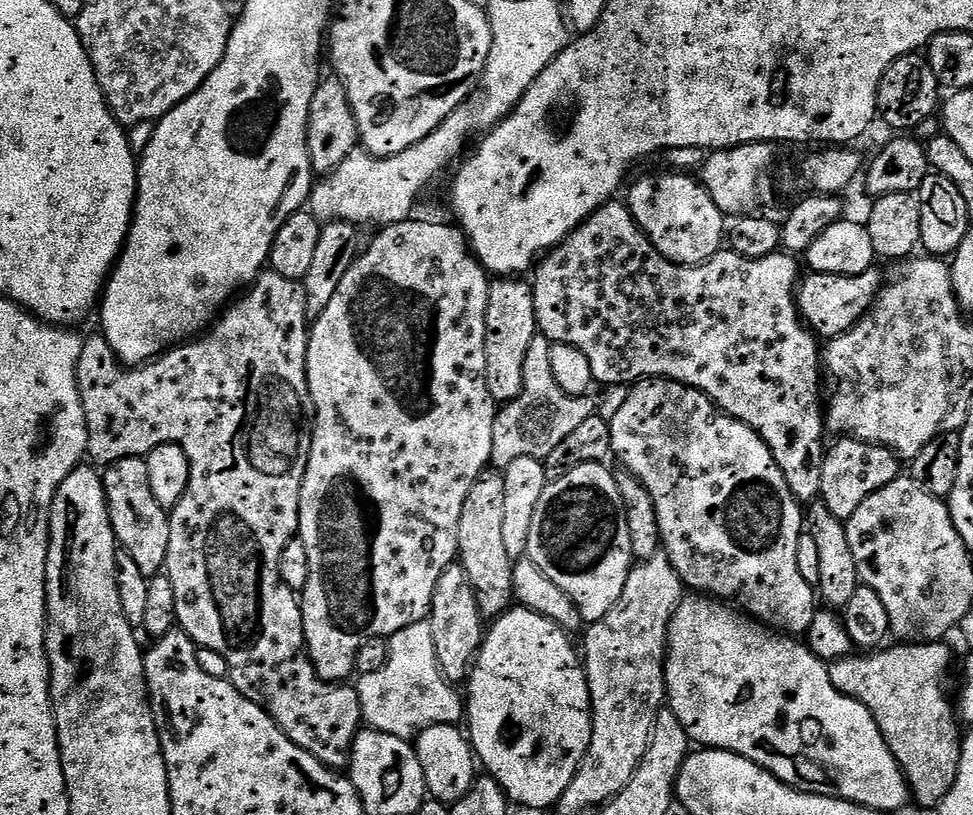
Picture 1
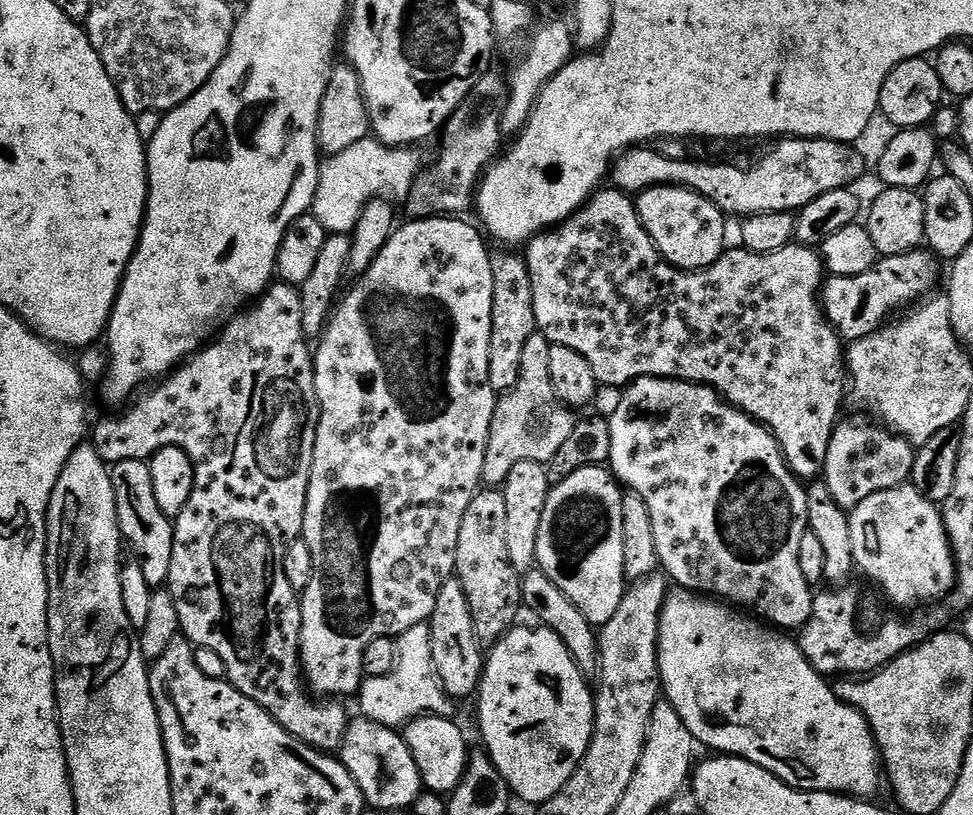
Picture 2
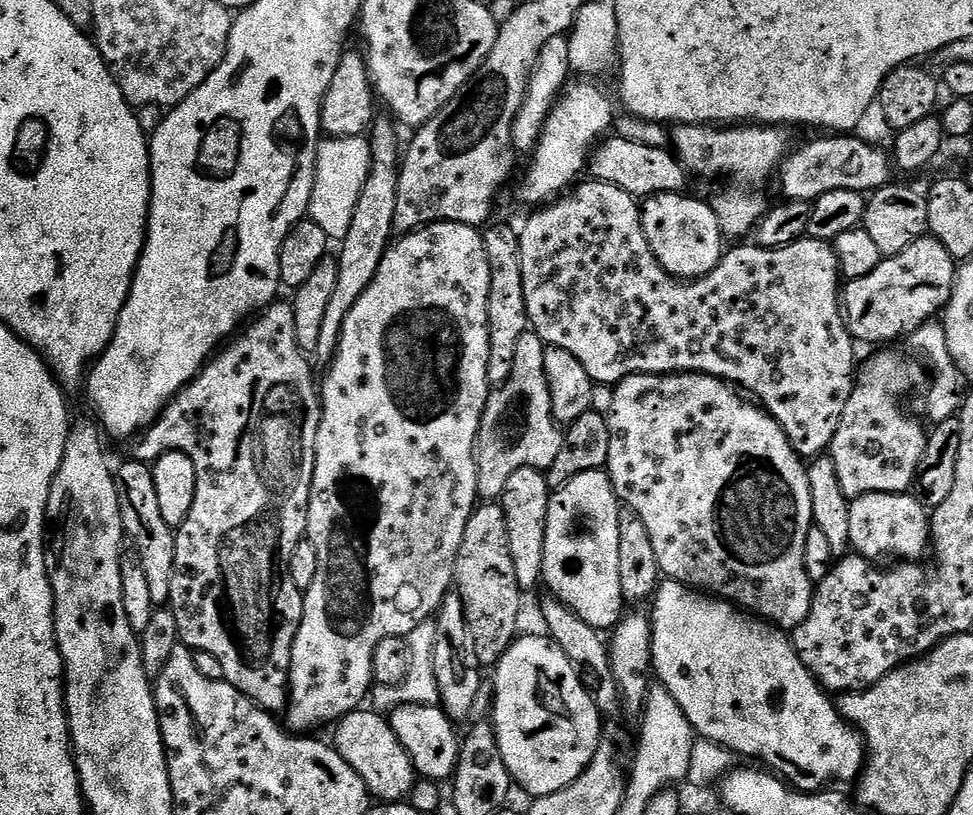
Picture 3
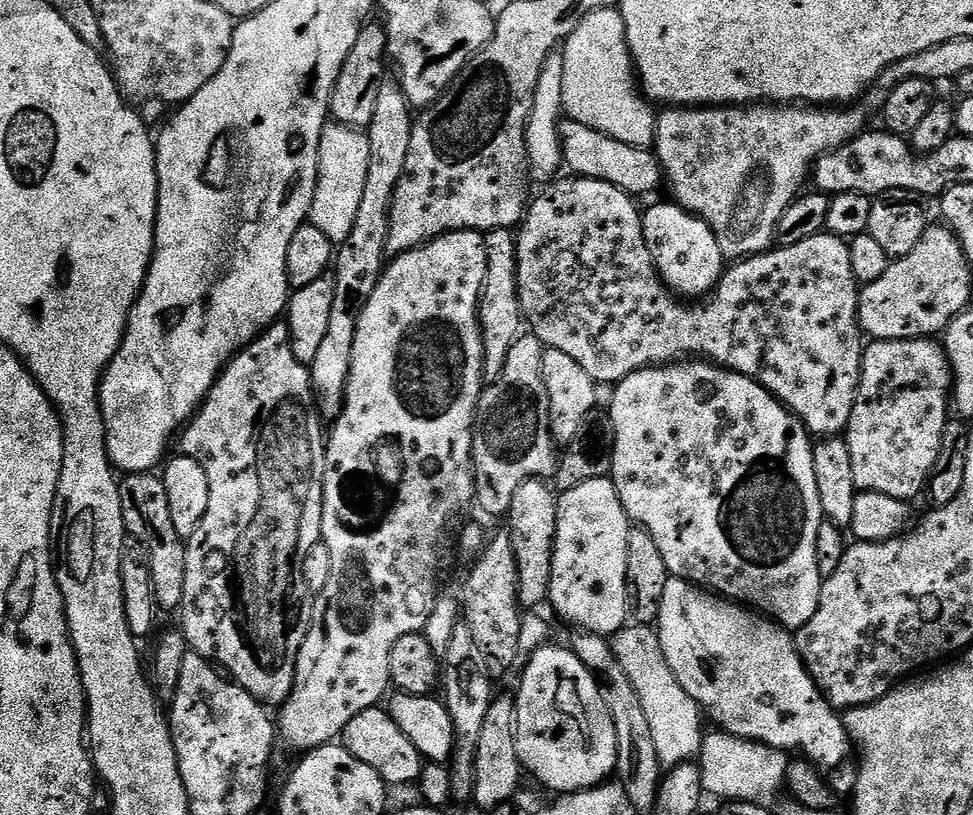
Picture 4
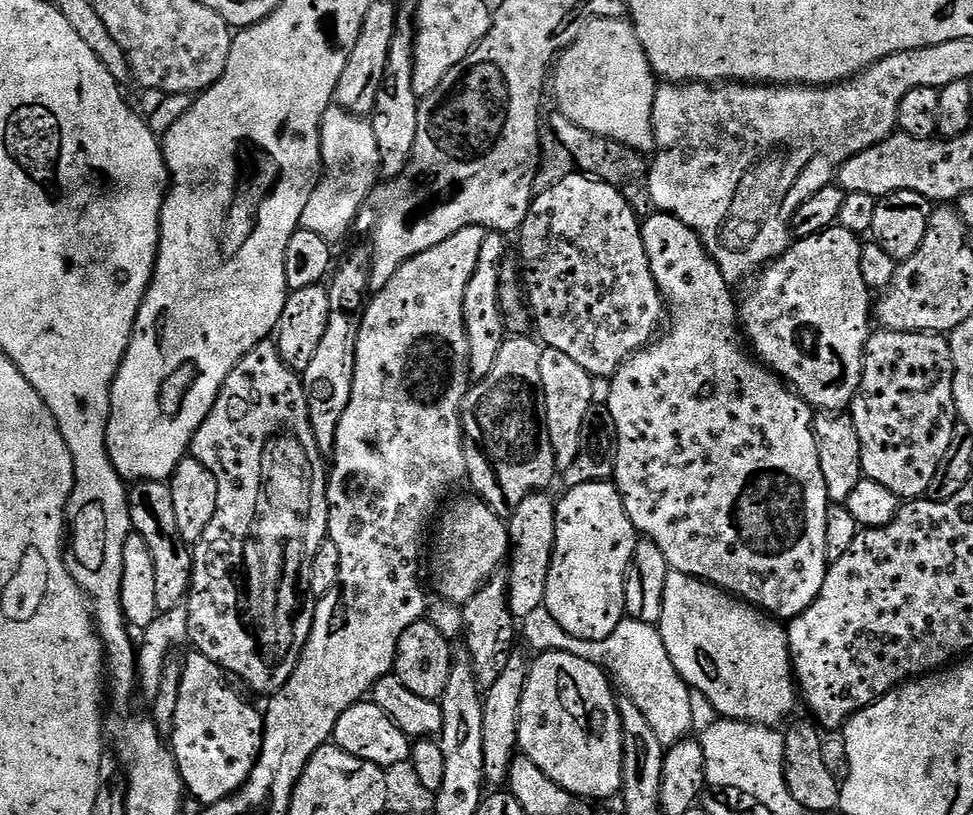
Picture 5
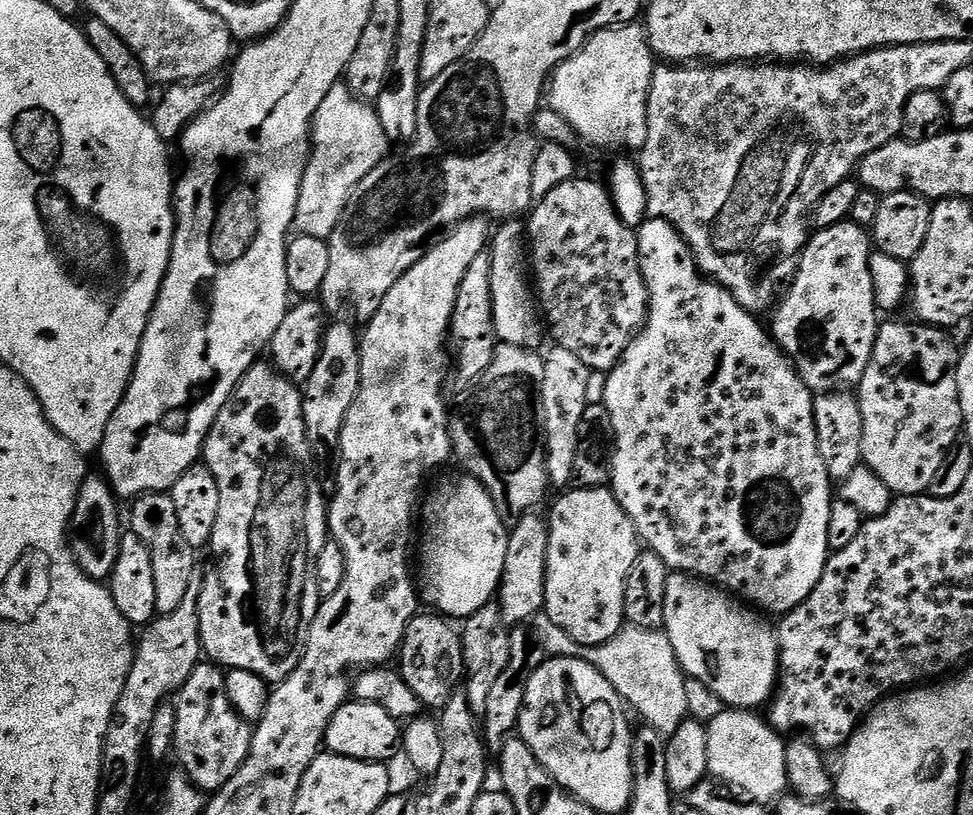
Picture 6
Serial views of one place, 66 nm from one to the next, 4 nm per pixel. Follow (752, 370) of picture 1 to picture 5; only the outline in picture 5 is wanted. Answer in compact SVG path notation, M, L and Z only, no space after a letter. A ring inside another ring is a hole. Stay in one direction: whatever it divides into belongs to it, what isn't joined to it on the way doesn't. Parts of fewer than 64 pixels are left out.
M573 170L568 173L566 178L562 178L558 182L554 182L549 188L535 193L530 210L526 214L526 222L522 222L518 233L518 239L520 239L518 268L522 273L524 294L530 320L534 325L534 332L536 328L537 333L535 332L535 335L542 341L544 348L562 350L562 354L574 358L574 362L578 362L578 366L582 366L582 370L586 370L594 378L615 376L616 371L635 352L639 352L641 348L647 348L649 344L653 343L654 337L661 331L660 319L663 321L666 316L664 300L660 296L658 286L654 282L654 274L650 270L650 258L646 258L646 246L642 242L642 230L640 229L641 217L636 217L631 202L620 192L623 191L615 184L607 184L605 180L597 180L595 176L585 176L583 172ZM833 226L826 229L825 232L819 232L817 236L807 236L801 240L796 240L795 243L784 251L783 256L780 256L777 260L773 260L756 278L756 285L749 290L748 297L744 301L741 299L738 304L738 324L742 329L742 336L746 341L747 347L754 353L755 359L759 360L765 368L776 373L811 408L819 410L824 414L843 413L851 405L852 400L856 396L856 391L860 388L862 378L866 374L864 370L864 351L868 345L868 338L874 331L874 296L868 287L866 278L862 278L861 237L854 235L850 230L846 230L845 228Z

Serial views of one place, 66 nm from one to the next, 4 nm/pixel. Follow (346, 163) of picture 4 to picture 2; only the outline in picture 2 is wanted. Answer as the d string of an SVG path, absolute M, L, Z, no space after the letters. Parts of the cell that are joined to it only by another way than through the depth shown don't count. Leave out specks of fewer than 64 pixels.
M375 138L350 146L346 160L348 176L321 175L310 209L311 215L316 216L318 222L322 222L322 226L330 234L352 233L364 208L381 194L397 201L400 199L400 202L407 201L412 184L422 171L422 163L420 164L420 156L416 150L408 146L389 148Z

